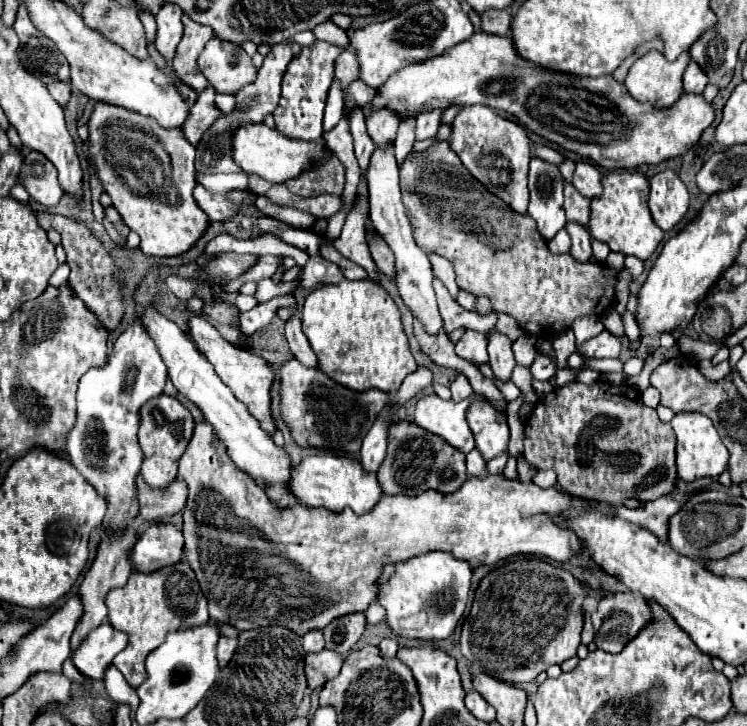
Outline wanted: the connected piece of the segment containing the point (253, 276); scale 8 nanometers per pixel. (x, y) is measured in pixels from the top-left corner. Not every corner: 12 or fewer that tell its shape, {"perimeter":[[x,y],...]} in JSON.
{"perimeter":[[273,255],[259,257],[249,271],[229,283],[227,293],[247,281],[269,279],[279,267]]}

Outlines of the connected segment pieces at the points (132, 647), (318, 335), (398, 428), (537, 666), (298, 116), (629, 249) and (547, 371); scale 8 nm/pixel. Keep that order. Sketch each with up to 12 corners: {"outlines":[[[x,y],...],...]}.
{"outlines":[[[181,559],[133,571],[107,595],[129,635],[113,665],[131,687],[175,629],[205,625],[207,601]],[[371,279],[305,297],[319,369],[393,395],[417,369],[397,305]],[[417,423],[389,429],[383,493],[457,491],[465,455]],[[541,559],[485,575],[461,631],[477,671],[529,683],[577,653],[585,589]],[[303,47],[285,75],[275,129],[319,141],[339,47]],[[611,171],[589,233],[647,259],[663,239],[643,173]],[[537,355],[531,373],[537,381],[555,375],[555,365],[549,357]]]}

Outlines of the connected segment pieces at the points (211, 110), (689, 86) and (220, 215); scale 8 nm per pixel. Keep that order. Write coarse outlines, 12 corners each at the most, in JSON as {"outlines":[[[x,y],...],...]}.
{"outlines":[[[211,85],[199,93],[183,125],[187,141],[201,135],[221,117]],[[691,59],[685,75],[685,93],[703,93],[707,75]],[[197,183],[193,197],[211,221],[233,217],[239,207]]]}

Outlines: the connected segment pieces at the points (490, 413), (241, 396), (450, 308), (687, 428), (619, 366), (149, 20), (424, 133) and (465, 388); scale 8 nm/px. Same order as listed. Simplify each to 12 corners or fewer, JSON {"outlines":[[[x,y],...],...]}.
{"outlines":[[[473,403],[467,413],[483,459],[507,451],[507,415],[491,403]],[[201,315],[189,335],[249,413],[273,433],[275,373]],[[433,279],[444,327],[487,333],[497,317],[463,309],[441,279]],[[675,413],[677,477],[719,477],[729,461],[713,421]],[[585,359],[585,369],[623,373],[619,359]],[[149,9],[139,11],[147,41],[155,37],[157,29],[153,13]],[[443,109],[417,115],[417,141],[433,137],[441,127]],[[460,373],[450,385],[451,398],[461,401],[473,393],[468,379]]]}

